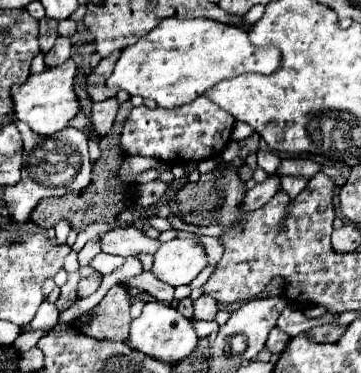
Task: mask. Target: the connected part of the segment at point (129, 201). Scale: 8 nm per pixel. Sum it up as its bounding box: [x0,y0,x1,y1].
[31,101,137,231]

